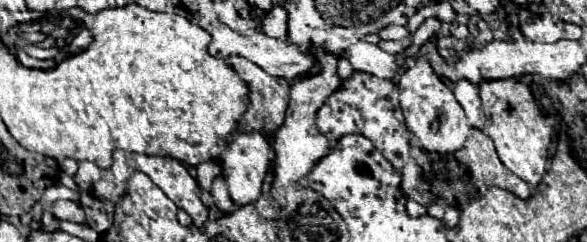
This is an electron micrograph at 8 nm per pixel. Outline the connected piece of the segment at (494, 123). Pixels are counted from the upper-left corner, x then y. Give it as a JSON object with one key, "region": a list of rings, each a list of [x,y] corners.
{"region":[[[519,75],[515,79],[483,79],[477,85],[481,95],[481,113],[485,117],[485,127],[481,133],[493,139],[501,165],[531,189],[537,187],[545,175],[545,155],[551,135],[551,127],[545,123],[545,119],[541,119],[531,97],[533,87],[541,85],[543,79],[537,75]]]}

